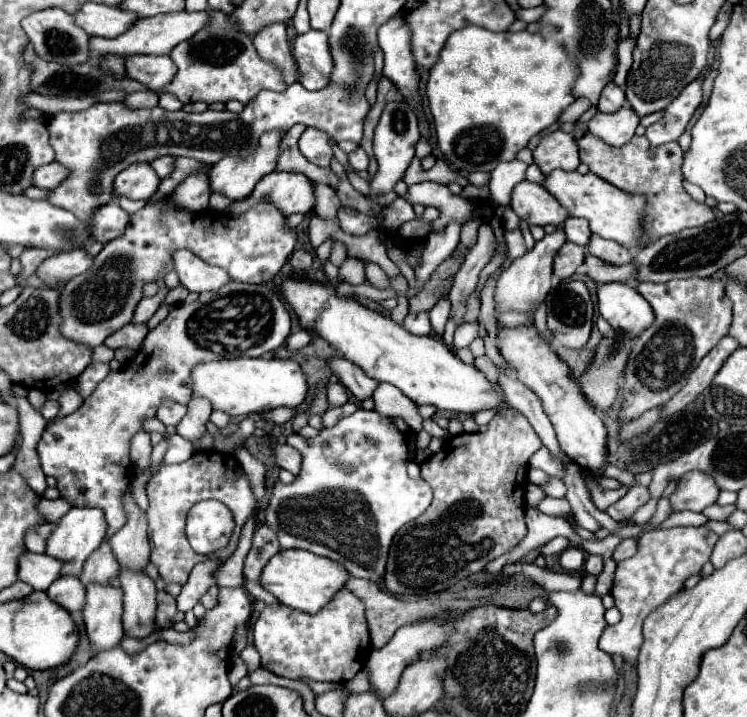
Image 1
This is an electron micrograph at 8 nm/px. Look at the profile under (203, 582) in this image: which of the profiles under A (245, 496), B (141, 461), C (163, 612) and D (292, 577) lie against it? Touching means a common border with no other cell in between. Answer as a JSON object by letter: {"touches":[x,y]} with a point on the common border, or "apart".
{"A":{"touches":[193,568]},"B":"apart","C":{"touches":[176,604]},"D":"apart"}

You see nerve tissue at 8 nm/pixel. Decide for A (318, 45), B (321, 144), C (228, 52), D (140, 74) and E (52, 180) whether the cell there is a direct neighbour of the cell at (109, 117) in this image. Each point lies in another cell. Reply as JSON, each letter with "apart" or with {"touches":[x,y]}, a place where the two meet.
{"A":{"touches":[310,90]},"B":{"touches":[321,129]},"C":{"touches":[268,90]},"D":"apart","E":{"touches":[67,176]}}

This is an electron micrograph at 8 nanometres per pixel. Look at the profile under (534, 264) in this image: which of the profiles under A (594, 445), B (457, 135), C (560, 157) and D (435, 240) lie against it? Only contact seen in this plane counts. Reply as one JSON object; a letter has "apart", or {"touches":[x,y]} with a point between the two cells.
{"A":{"touches":[515,310]},"B":"apart","C":"apart","D":"apart"}

